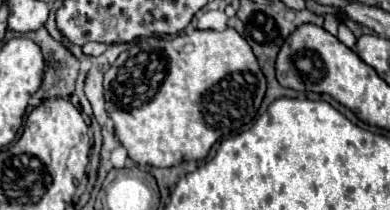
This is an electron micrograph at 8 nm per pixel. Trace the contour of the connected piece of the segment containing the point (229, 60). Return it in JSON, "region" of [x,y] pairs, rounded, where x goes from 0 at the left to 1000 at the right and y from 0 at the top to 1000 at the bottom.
{"region":[[[597,133],[572,152],[495,143],[490,162],[444,181],[356,181],[336,200],[269,343],[269,476],[295,590],[295,638],[326,705],[331,752],[362,790],[433,800],[474,762],[526,762],[556,667],[608,648],[649,600],[679,429],[685,390],[659,267],[633,190]]]}

